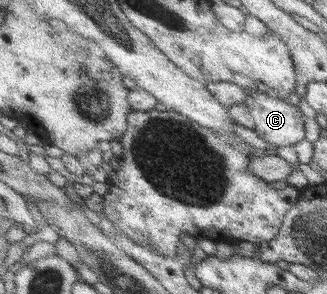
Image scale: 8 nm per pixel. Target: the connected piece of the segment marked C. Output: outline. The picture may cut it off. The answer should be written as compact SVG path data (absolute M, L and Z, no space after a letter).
M247 91L245 106L255 123L255 132L265 142L276 147L291 146L306 139L305 117L300 109L281 98L272 98L260 91Z

